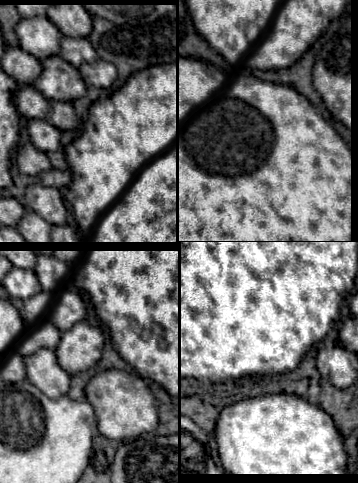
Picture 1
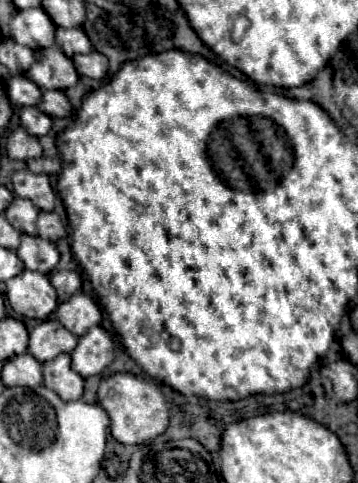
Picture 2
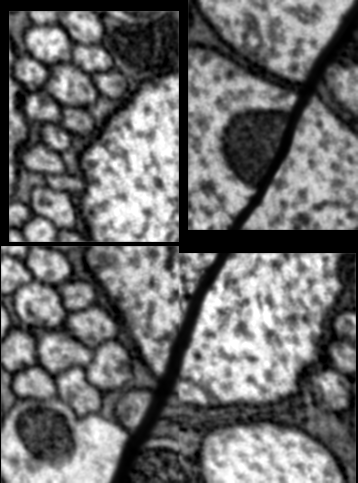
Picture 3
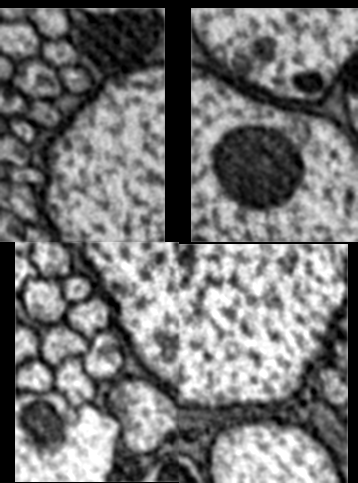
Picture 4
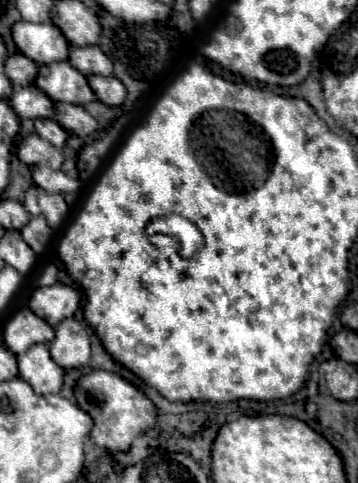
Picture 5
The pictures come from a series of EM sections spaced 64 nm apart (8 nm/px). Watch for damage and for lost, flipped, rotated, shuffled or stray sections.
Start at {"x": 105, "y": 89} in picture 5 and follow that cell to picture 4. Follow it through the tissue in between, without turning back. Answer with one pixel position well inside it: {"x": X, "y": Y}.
{"x": 77, "y": 80}

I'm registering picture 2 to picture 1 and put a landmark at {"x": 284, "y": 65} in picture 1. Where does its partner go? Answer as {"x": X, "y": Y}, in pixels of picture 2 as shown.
{"x": 305, "y": 76}

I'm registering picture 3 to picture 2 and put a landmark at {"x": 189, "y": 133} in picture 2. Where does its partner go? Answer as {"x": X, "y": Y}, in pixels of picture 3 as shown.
{"x": 209, "y": 126}

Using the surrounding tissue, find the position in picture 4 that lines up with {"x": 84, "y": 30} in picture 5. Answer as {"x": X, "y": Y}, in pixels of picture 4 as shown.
{"x": 56, "y": 27}

